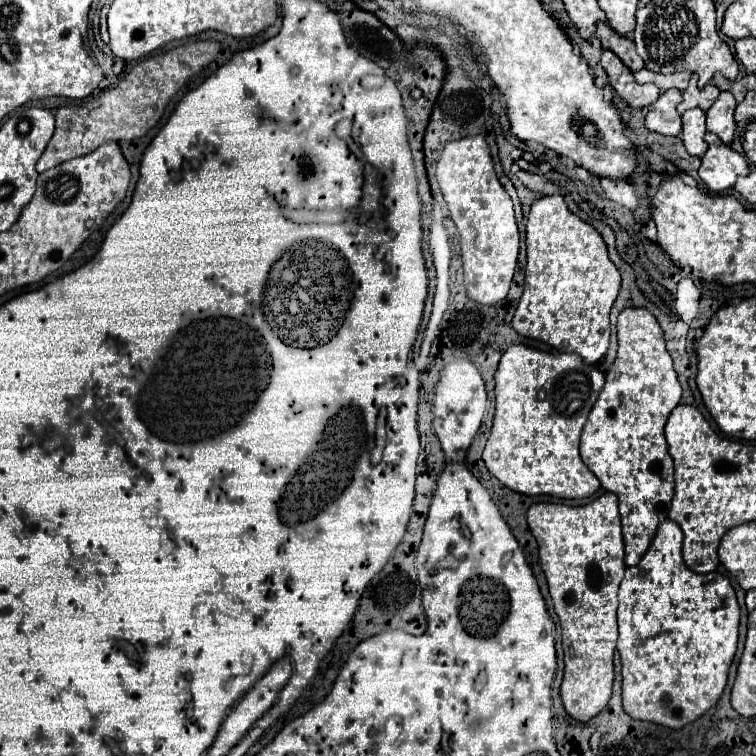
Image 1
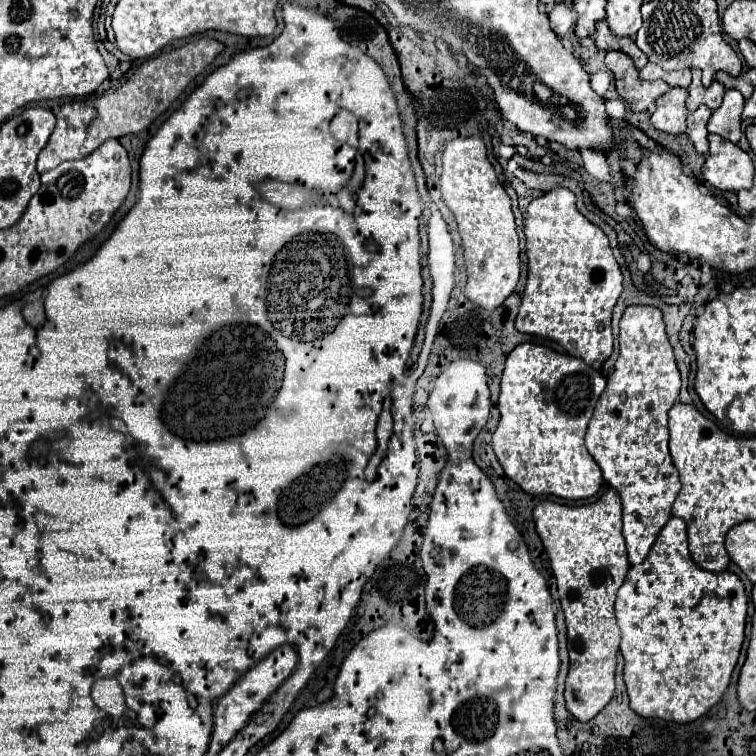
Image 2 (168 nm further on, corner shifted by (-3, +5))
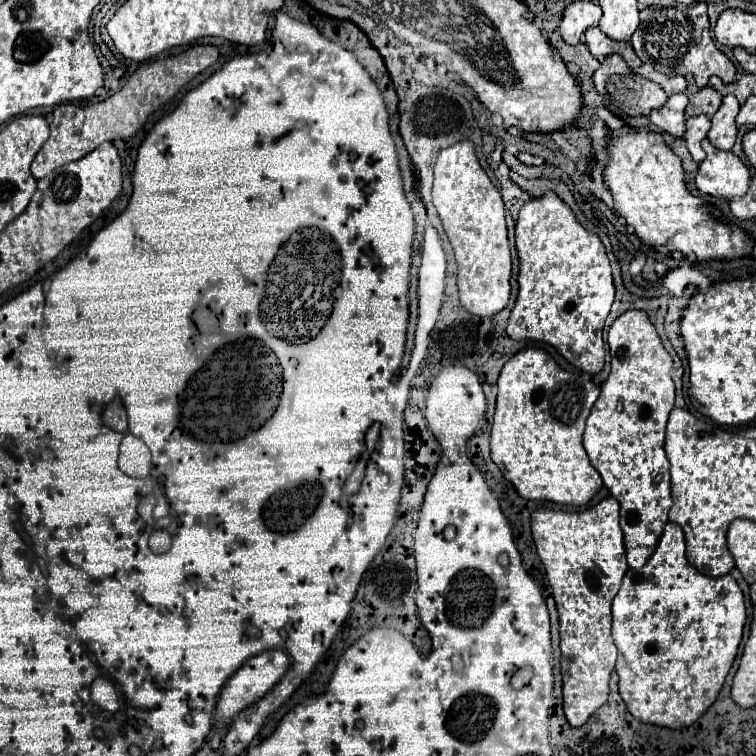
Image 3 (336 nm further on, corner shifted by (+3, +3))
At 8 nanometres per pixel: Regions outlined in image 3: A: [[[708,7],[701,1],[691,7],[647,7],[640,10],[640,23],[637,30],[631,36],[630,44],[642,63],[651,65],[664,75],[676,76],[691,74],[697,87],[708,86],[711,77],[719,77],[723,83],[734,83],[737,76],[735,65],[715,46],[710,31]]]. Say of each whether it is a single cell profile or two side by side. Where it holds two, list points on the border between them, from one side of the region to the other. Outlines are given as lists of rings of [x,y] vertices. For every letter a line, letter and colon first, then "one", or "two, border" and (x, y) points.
A: one

